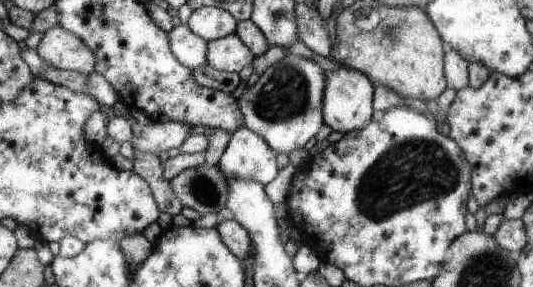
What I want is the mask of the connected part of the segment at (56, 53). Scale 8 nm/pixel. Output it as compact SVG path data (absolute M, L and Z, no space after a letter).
M63 26L48 29L42 36L37 52L43 61L58 70L78 71L86 75L97 72L94 50L74 32Z

